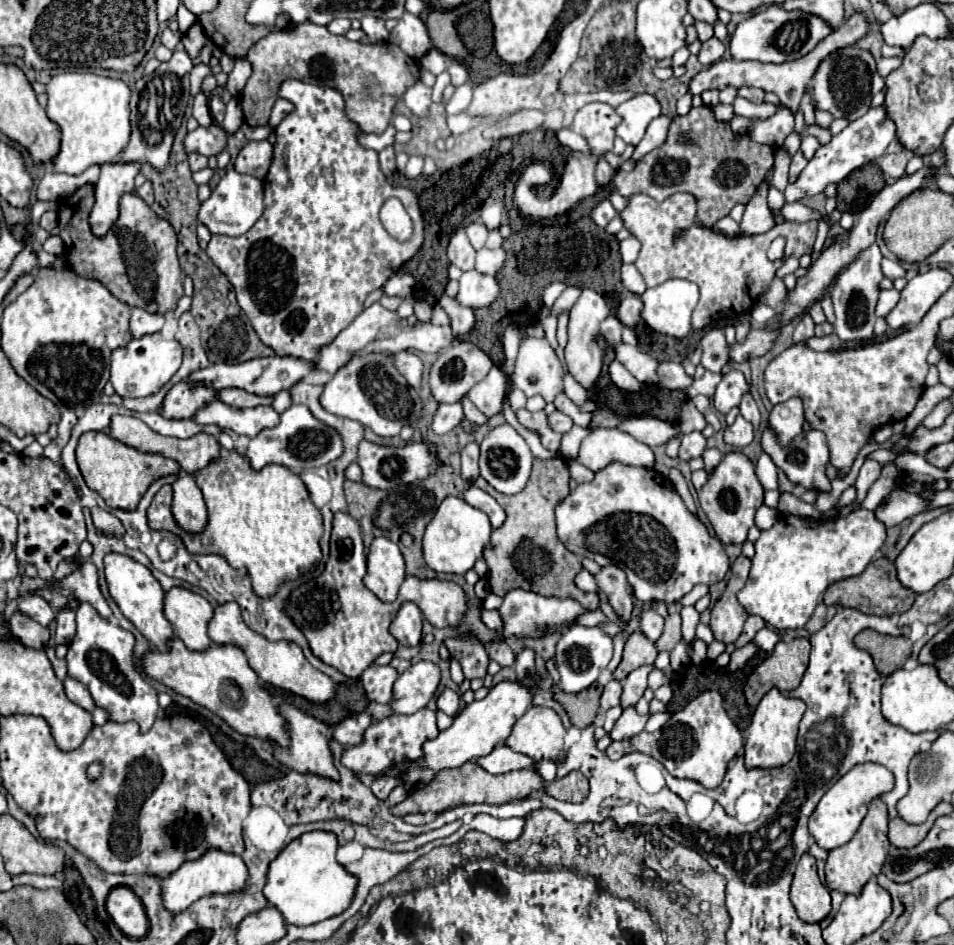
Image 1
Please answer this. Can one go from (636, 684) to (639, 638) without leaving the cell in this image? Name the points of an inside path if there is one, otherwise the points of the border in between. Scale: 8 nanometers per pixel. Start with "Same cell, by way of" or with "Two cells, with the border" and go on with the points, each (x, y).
Two cells, with the border (622, 682), (632, 671), (634, 671), (634, 669), (638, 669), (638, 667), (654, 667)

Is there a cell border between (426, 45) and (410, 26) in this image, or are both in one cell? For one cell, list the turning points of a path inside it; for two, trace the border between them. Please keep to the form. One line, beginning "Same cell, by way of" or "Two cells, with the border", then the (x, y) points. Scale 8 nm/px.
Same cell, by way of (415, 35)

